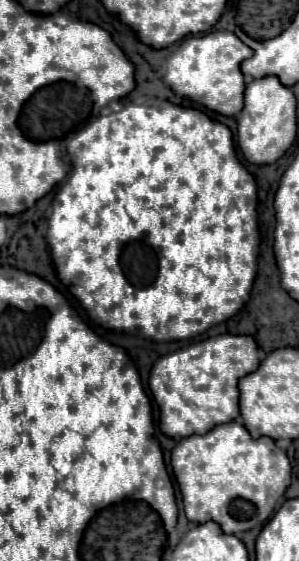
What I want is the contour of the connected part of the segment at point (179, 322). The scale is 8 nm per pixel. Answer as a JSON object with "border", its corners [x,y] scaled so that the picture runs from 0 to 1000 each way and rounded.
{"border":[[[502,176],[495,187],[428,187],[395,201],[341,205],[308,212],[281,230],[268,230],[221,258],[234,276],[241,308],[227,312],[207,337],[187,344],[174,362],[174,387],[161,408],[161,437],[187,472],[187,487],[234,522],[268,537],[294,561],[341,583],[388,590],[435,590],[502,601],[515,608],[562,604],[635,604],[709,579],[729,579],[769,569],[836,529],[836,515],[856,494],[856,451],[870,437],[863,415],[863,380],[856,380],[856,319],[789,280],[776,237],[736,216],[702,212],[682,198],[649,191],[582,187],[555,176]]]}

